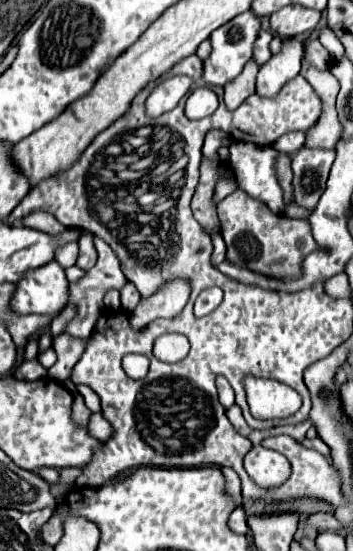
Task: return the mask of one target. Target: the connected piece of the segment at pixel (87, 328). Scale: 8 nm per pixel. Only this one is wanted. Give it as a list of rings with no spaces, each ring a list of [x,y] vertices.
[[[94,237],[94,244],[95,247],[99,247],[97,249],[97,253],[99,253],[97,263],[77,283],[69,283],[69,299],[67,299],[65,307],[67,305],[77,305],[79,309],[77,309],[75,317],[65,325],[63,331],[67,335],[73,335],[73,337],[89,337],[91,335],[91,329],[93,329],[93,325],[97,321],[97,315],[103,309],[103,295],[105,295],[105,291],[109,291],[109,289],[121,289],[123,287],[123,281],[125,281],[123,279],[123,273],[119,269],[119,259],[113,255],[113,249],[105,247],[103,239],[99,237]]]

